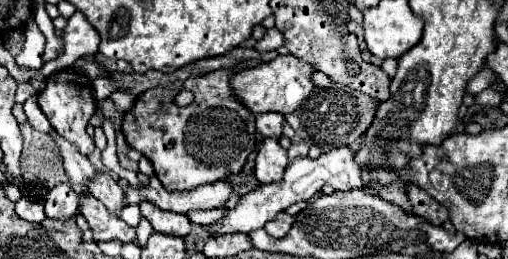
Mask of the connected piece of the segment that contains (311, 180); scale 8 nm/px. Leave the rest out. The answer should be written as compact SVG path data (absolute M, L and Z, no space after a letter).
M335 148L329 150L325 154L321 154L317 160L311 158L297 158L291 168L287 166L285 176L281 182L277 184L265 184L259 186L257 190L245 194L239 202L237 208L229 210L229 214L211 226L213 234L233 234L233 232L251 232L251 230L259 230L265 226L265 222L273 220L279 212L283 212L287 206L299 202L299 200L309 200L315 196L315 192L321 190L321 186L333 186L335 190L353 190L353 188L361 188L363 180L359 176L359 166L353 160L353 152L349 148Z

